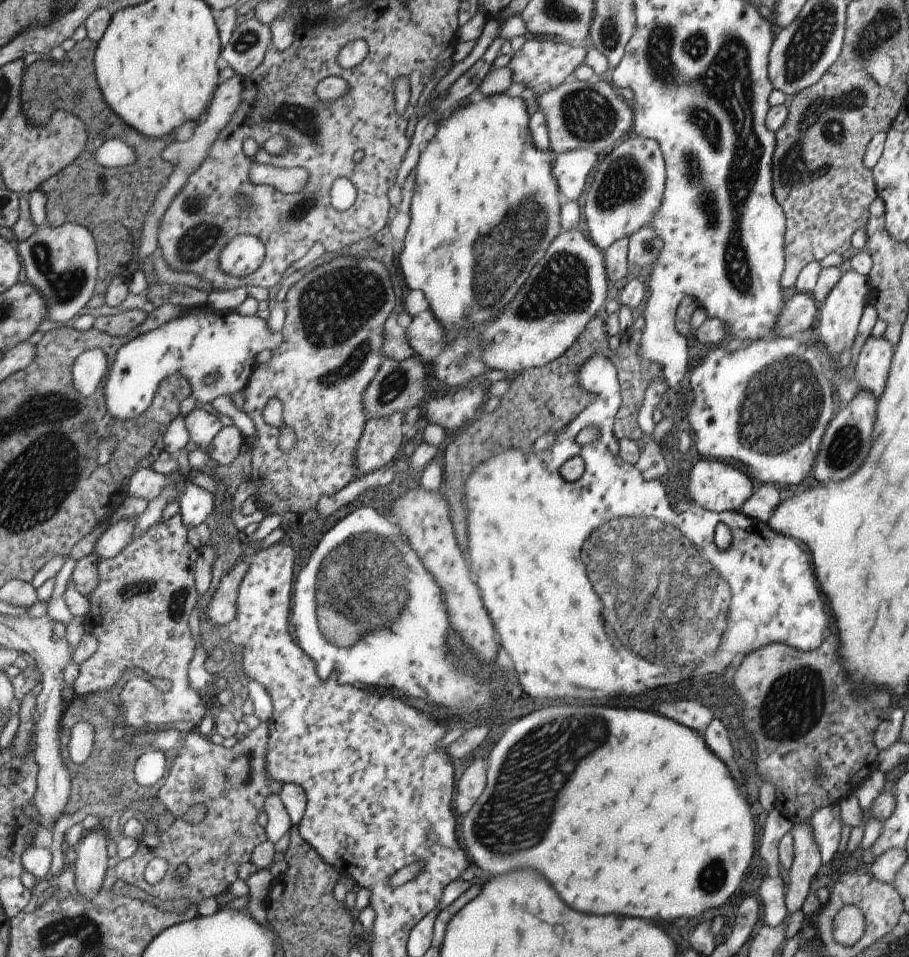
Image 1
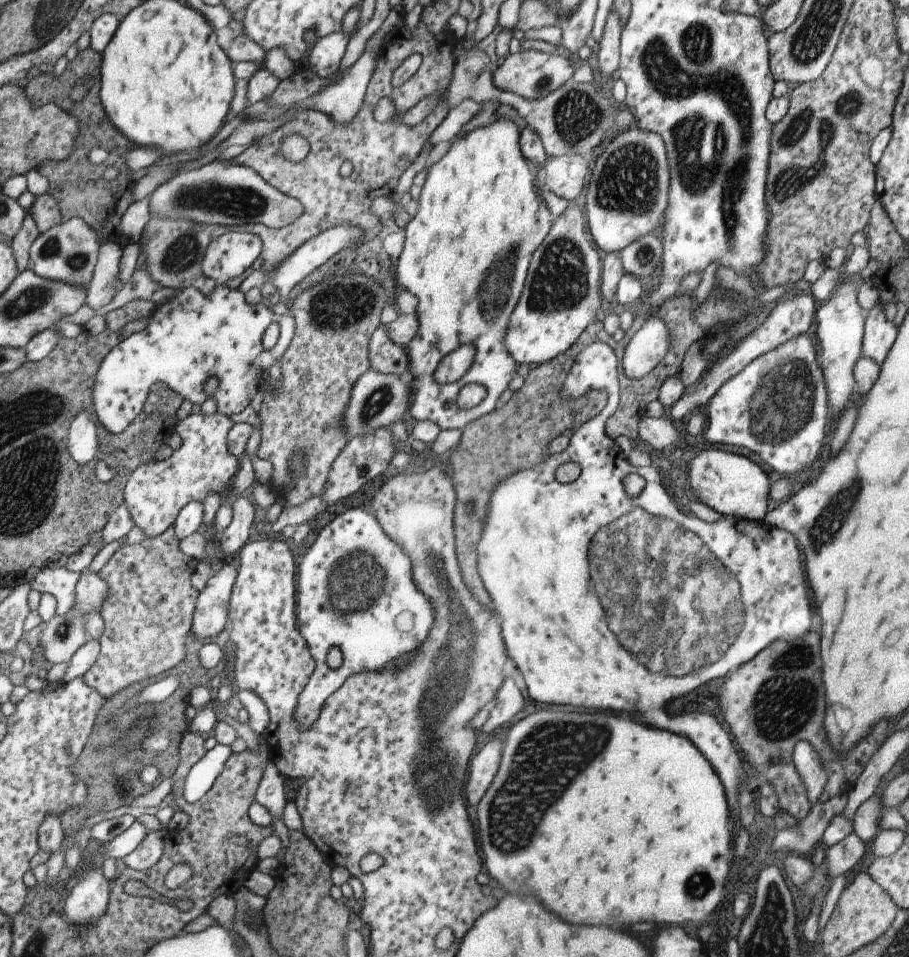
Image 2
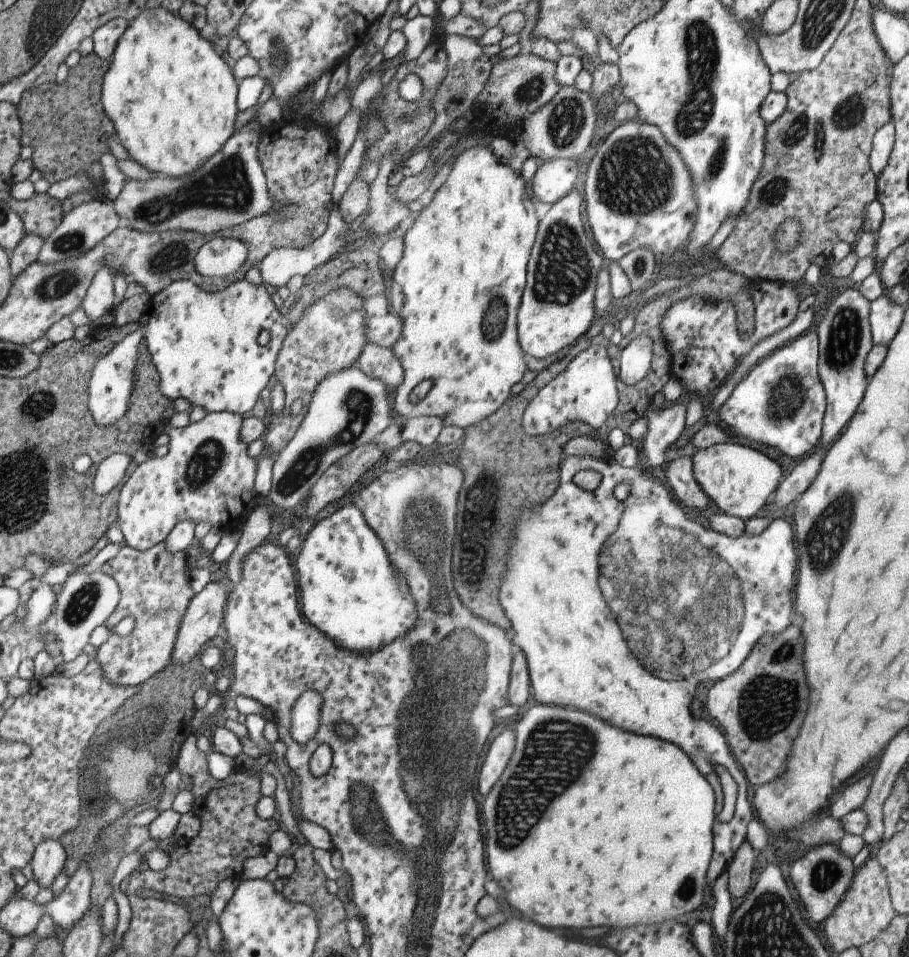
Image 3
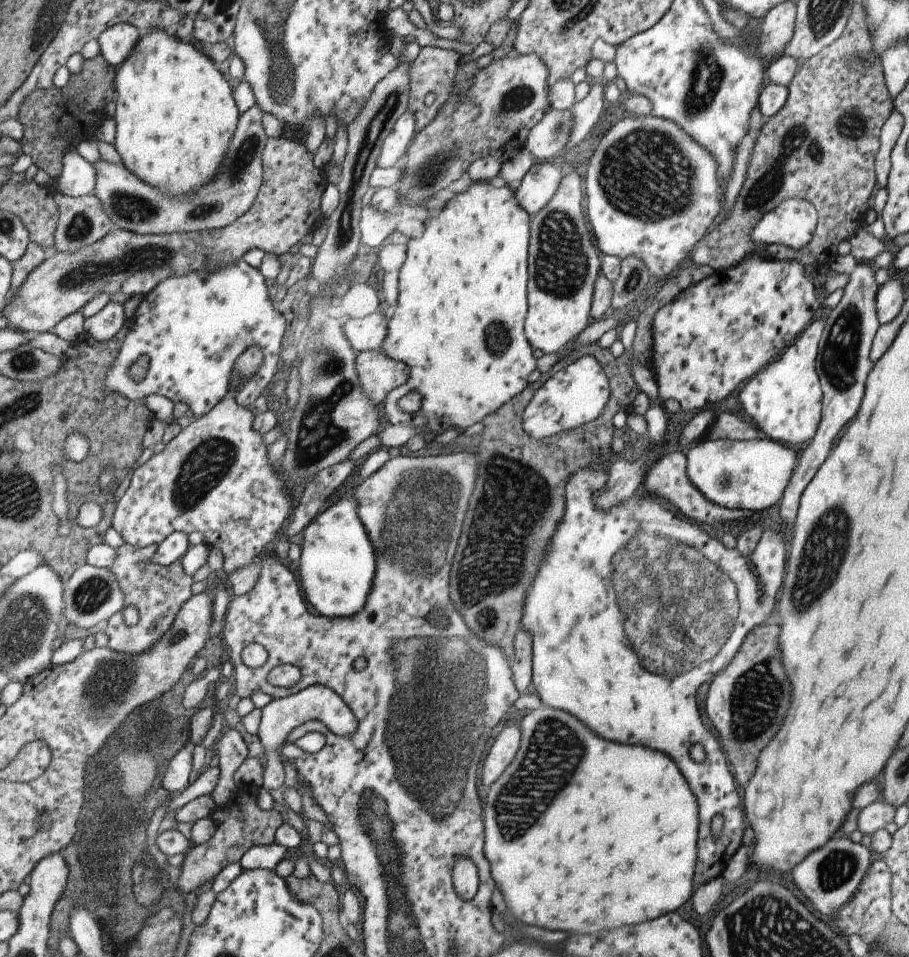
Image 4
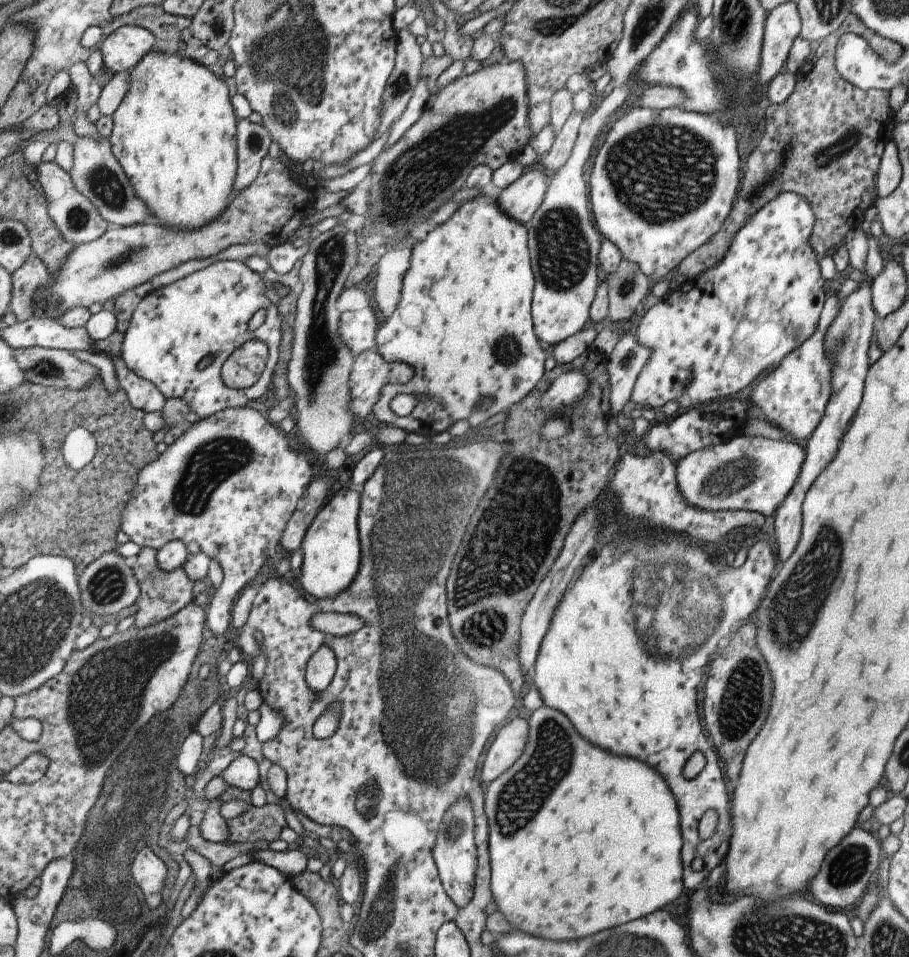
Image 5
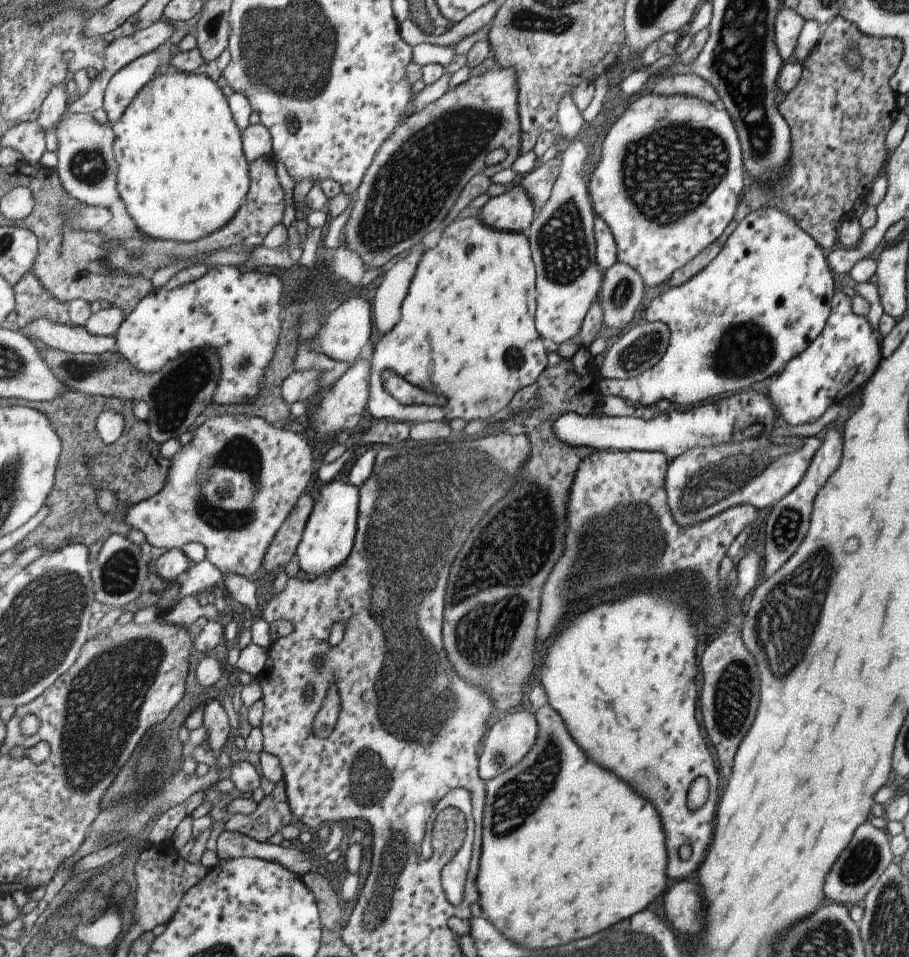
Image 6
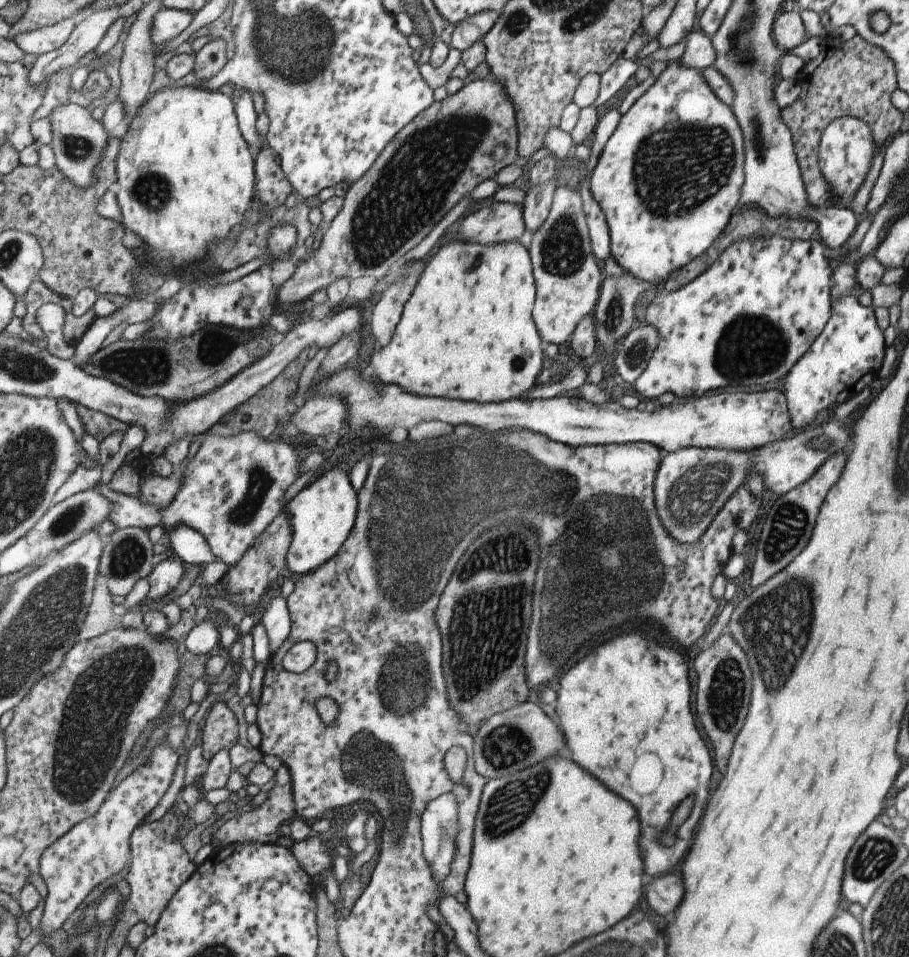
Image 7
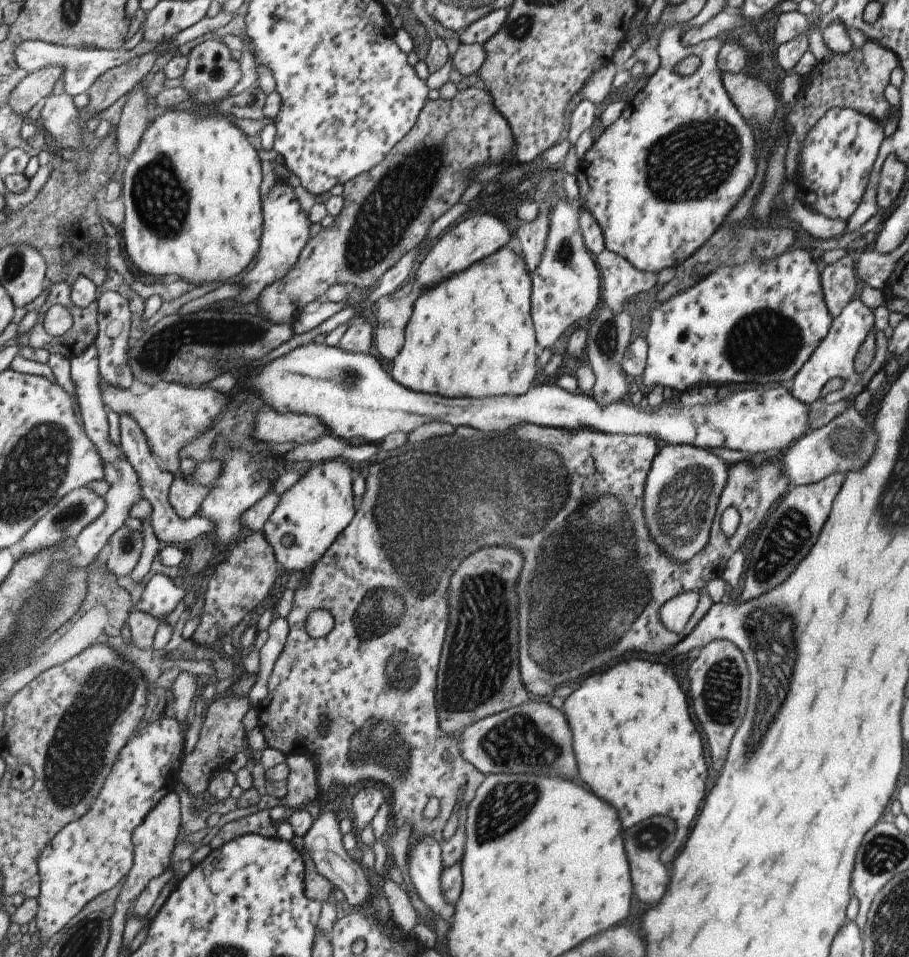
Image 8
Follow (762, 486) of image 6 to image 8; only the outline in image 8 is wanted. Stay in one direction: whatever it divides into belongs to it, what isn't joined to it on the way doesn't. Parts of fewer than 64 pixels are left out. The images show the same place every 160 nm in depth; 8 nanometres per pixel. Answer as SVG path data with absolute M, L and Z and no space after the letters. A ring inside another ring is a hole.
M852 404L826 425L801 435L782 453L779 464L790 480L789 485L808 485L819 482L833 473L861 470L871 458L876 445L876 432ZM666 443L653 457L644 480L642 513L650 539L671 561L689 560L708 542L727 467L723 459L711 452L686 444Z

